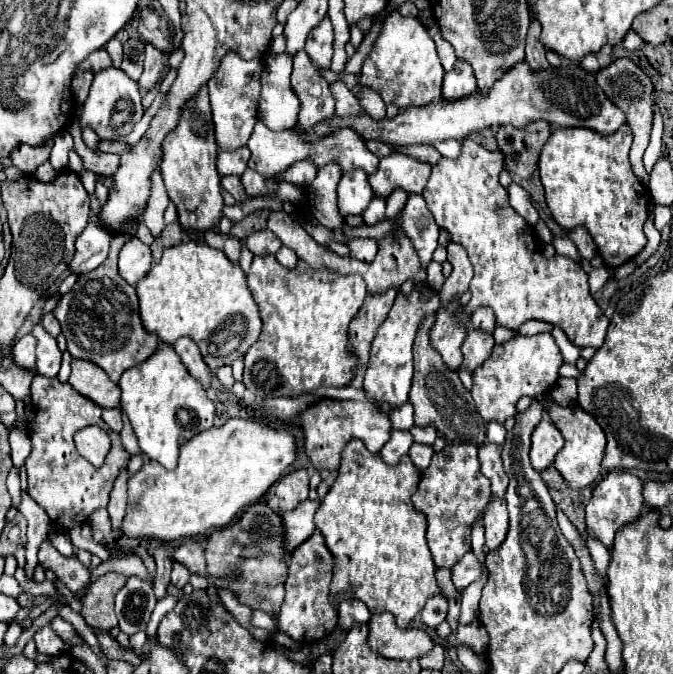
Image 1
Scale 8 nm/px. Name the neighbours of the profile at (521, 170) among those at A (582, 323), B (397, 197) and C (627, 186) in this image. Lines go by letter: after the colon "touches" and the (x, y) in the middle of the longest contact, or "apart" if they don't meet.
A: touches (502, 153)
B: apart
C: touches (542, 148)

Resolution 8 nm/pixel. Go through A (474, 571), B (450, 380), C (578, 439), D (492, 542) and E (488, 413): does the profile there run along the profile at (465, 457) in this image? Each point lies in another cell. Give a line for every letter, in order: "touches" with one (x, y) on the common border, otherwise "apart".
A: touches (460, 559)
B: touches (463, 441)
C: apart
D: touches (486, 505)
E: apart

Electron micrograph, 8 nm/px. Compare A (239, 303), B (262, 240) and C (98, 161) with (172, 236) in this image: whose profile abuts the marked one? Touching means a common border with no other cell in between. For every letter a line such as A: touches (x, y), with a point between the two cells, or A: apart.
A: touches (169, 247)
B: apart
C: apart

